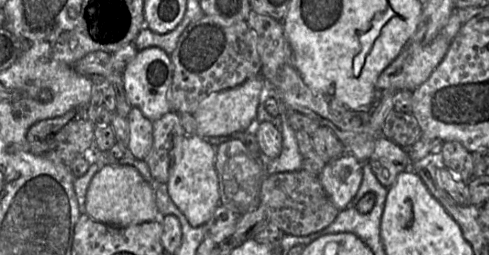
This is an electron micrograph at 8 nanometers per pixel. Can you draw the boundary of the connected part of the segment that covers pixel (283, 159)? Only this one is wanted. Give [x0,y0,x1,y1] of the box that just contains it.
[266,113,303,175]

